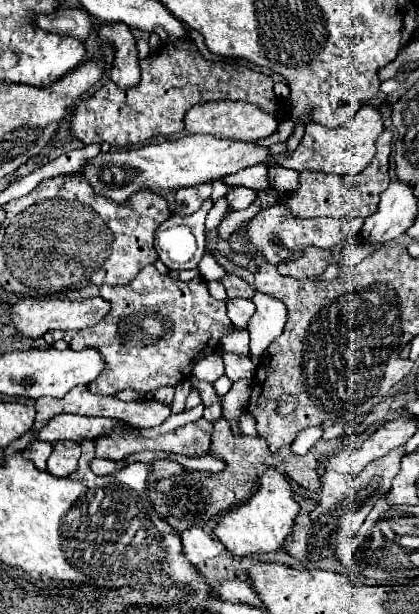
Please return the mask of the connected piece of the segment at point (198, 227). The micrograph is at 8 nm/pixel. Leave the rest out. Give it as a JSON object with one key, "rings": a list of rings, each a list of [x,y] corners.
{"rings":[[[206,200],[206,202],[200,206],[200,210],[194,212],[192,216],[178,216],[178,214],[174,214],[172,218],[168,218],[166,222],[160,224],[158,234],[164,232],[164,230],[168,230],[168,228],[172,228],[172,226],[184,224],[184,226],[188,226],[188,228],[192,230],[192,234],[196,236],[196,252],[194,252],[194,256],[192,256],[184,266],[178,266],[178,264],[172,266],[172,264],[168,264],[170,270],[192,270],[192,268],[198,266],[200,258],[204,256],[204,220],[206,220],[206,214],[208,214],[208,210],[212,208],[212,204],[214,204],[212,200]]]}

